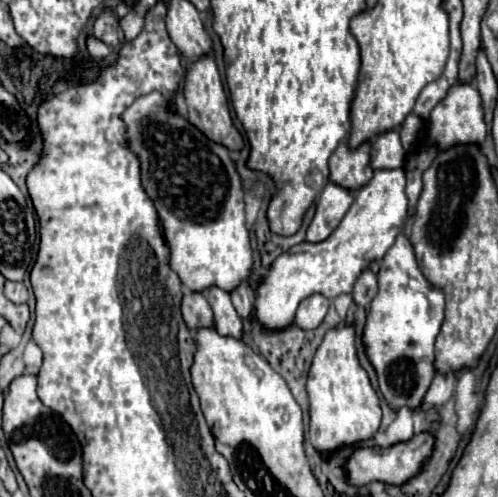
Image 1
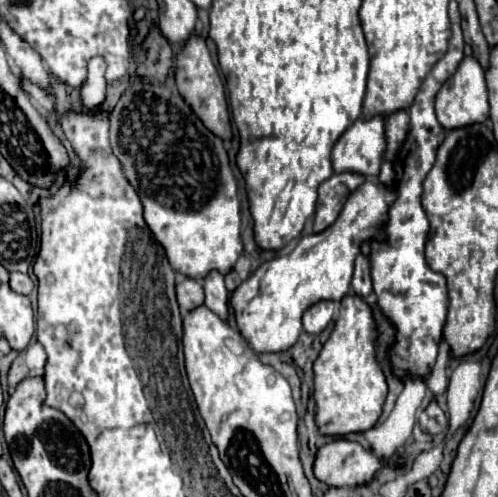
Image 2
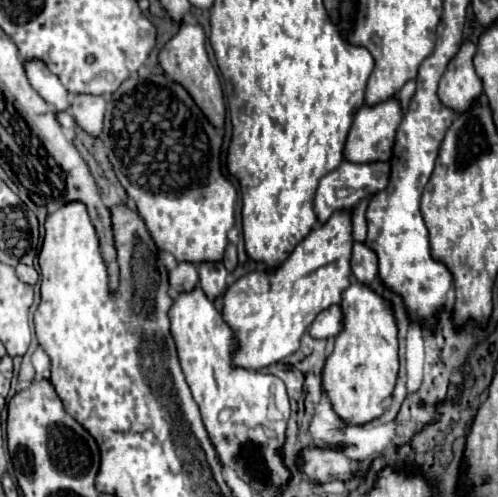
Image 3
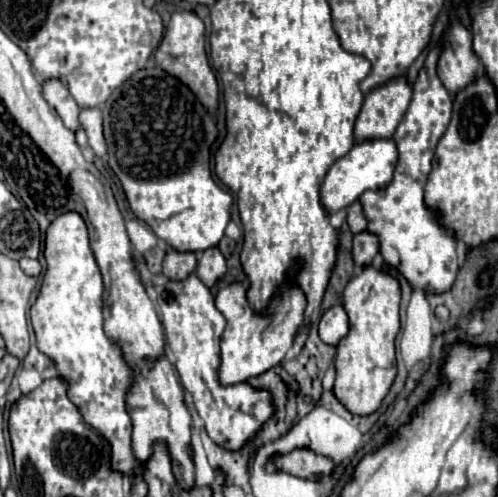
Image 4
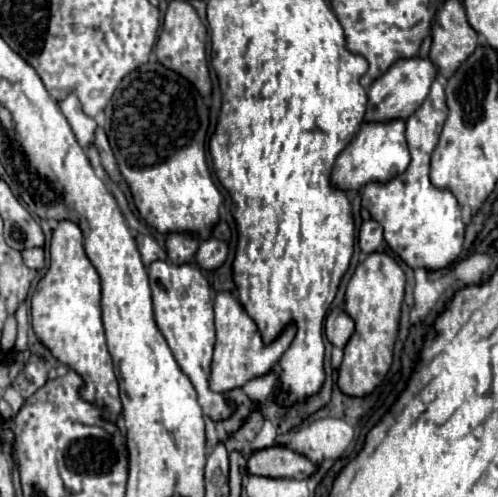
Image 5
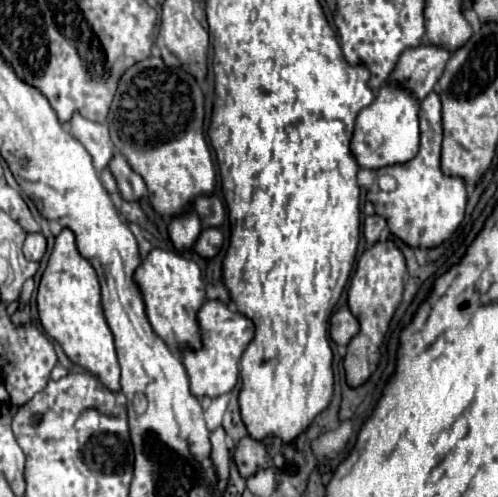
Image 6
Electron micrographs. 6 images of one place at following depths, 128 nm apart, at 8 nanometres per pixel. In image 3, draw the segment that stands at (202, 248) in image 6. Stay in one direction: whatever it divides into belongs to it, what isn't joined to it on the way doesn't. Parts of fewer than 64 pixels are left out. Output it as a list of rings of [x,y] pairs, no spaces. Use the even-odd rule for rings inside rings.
[[[202,262],[202,264],[198,264],[198,276],[200,276],[200,288],[206,292],[206,296],[210,300],[224,294],[228,270],[224,268],[222,262]]]

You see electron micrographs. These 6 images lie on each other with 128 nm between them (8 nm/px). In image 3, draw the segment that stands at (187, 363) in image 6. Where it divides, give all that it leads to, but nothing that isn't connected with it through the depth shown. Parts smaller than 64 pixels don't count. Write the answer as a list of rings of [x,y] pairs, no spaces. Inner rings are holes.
[[[334,212],[332,218],[312,230],[288,256],[288,260],[274,272],[250,272],[236,280],[222,296],[224,322],[236,332],[236,348],[232,350],[232,366],[236,368],[264,368],[296,352],[302,334],[324,308],[340,304],[342,292],[350,286],[350,254],[352,254],[352,224],[350,212]]]

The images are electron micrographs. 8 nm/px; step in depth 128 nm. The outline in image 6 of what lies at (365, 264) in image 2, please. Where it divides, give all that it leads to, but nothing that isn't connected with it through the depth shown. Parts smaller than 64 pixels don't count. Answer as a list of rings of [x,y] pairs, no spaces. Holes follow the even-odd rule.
[[[378,214],[366,216],[366,220],[364,220],[364,238],[366,238],[368,244],[378,242],[384,230],[386,230],[386,220],[382,216],[378,216]]]

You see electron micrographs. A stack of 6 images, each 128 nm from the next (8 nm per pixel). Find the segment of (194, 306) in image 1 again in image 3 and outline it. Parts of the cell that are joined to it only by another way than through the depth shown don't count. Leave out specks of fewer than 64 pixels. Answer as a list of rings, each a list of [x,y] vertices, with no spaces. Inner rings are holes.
[[[178,262],[170,272],[170,286],[178,292],[188,292],[198,284],[198,268],[192,262]]]

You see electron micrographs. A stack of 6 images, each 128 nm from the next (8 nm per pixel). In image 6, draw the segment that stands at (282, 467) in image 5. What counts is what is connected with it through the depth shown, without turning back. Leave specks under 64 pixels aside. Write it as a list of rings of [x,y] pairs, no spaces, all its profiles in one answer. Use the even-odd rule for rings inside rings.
[[[244,436],[244,438],[236,444],[236,450],[234,450],[234,456],[232,456],[232,458],[234,458],[236,466],[238,466],[240,476],[244,476],[244,478],[252,476],[258,468],[266,468],[266,466],[270,464],[266,444],[256,442],[256,440],[250,438],[250,436]]]

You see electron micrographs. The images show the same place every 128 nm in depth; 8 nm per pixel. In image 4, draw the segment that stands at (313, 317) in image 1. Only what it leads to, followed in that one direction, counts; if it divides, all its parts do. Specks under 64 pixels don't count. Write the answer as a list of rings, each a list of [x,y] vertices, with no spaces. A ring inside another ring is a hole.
[[[336,304],[324,312],[318,324],[318,334],[322,342],[330,346],[336,346],[348,334],[348,314],[342,304]]]

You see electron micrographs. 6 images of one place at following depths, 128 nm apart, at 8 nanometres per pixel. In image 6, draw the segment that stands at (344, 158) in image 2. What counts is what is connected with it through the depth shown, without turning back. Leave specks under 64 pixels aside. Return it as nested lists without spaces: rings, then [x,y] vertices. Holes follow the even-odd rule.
[[[436,44],[408,48],[402,52],[396,64],[396,70],[392,72],[390,78],[398,80],[418,100],[422,100],[434,90],[448,58],[450,58],[450,52]]]

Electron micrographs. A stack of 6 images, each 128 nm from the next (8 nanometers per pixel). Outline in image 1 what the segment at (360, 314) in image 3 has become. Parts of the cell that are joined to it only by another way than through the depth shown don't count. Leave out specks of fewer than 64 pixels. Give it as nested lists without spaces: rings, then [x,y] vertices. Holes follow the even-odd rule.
[[[342,324],[326,332],[314,354],[306,388],[310,398],[310,440],[320,452],[368,440],[378,432],[382,418],[380,396],[358,362],[354,324]]]

